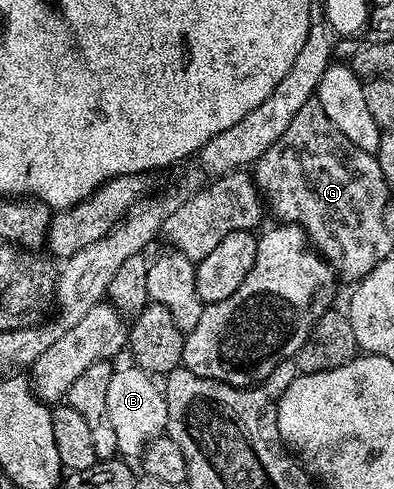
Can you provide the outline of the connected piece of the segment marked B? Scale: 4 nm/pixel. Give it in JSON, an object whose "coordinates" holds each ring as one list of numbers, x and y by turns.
{"coordinates":[[127,365,121,370,120,367,113,369,110,389,106,392,106,412,110,412,110,421,118,439,119,453,125,459,133,460,132,458,139,459,146,447,167,431,168,413,164,392,157,379,140,366]]}

